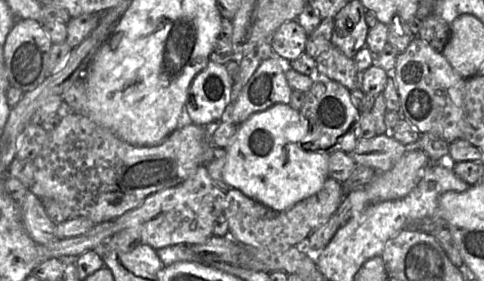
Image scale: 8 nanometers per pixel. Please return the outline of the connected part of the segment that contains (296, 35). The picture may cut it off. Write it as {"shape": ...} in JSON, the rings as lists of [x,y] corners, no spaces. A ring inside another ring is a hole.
{"shape":[[[297,20],[284,22],[271,39],[274,56],[283,62],[297,59],[305,52],[308,36]]]}

